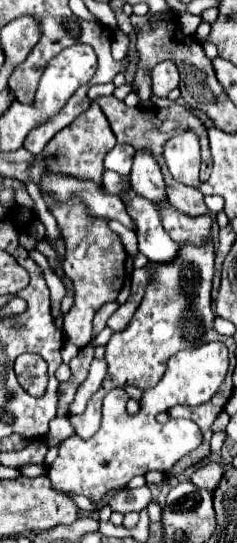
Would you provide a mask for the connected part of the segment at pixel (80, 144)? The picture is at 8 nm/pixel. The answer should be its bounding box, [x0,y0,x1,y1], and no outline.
[39,101,115,183]

